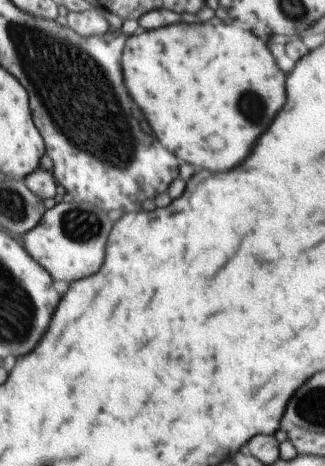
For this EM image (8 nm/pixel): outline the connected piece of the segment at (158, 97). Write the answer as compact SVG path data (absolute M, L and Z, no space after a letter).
M175 24L161 30L137 31L126 38L121 58L127 90L145 112L153 132L179 160L209 172L225 172L239 164L285 104L285 74L277 68L265 42L259 38L243 40L245 36L231 28L225 30L221 44L221 30L211 24Z

